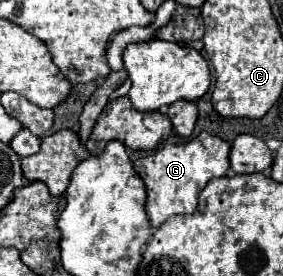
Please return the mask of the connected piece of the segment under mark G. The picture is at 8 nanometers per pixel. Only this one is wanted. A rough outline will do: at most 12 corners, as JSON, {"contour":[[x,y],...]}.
{"contour":[[203,131],[133,167],[151,227],[193,213],[227,175],[229,143]]}

